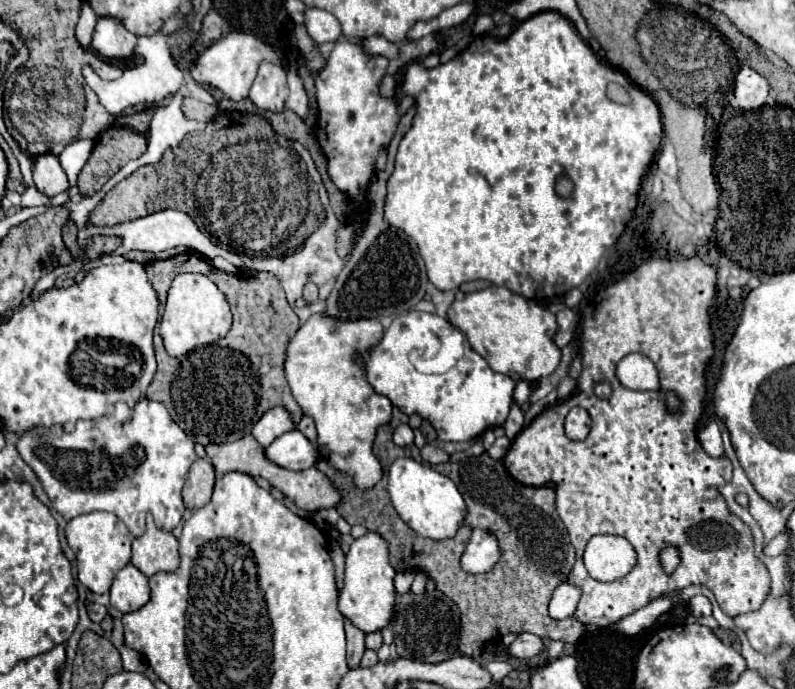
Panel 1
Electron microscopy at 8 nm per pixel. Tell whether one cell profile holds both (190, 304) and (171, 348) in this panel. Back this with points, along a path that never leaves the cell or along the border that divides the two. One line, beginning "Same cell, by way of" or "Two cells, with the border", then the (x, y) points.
Same cell, by way of (179, 342)

